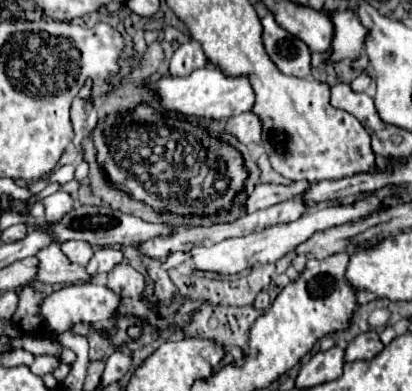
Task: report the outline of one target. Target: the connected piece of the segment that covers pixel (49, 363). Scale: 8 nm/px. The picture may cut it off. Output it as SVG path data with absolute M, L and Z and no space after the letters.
M40 355L40 357L36 357L36 361L30 365L30 371L32 373L36 373L36 375L46 375L46 373L52 373L56 367L58 367L58 359L56 357L52 357L52 355Z

